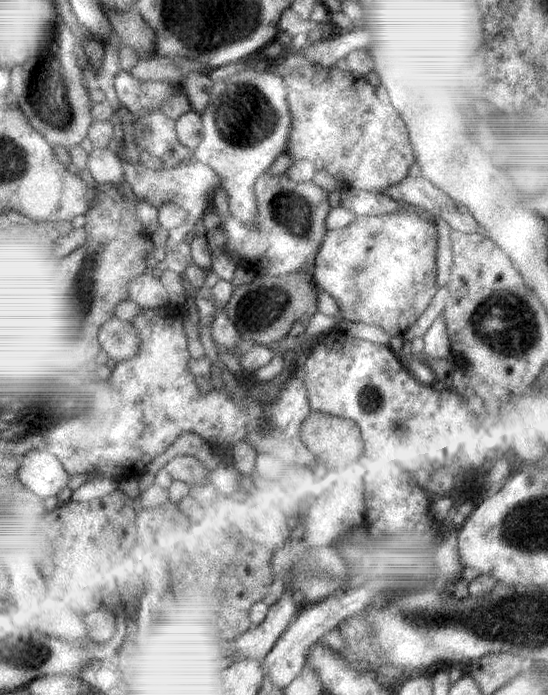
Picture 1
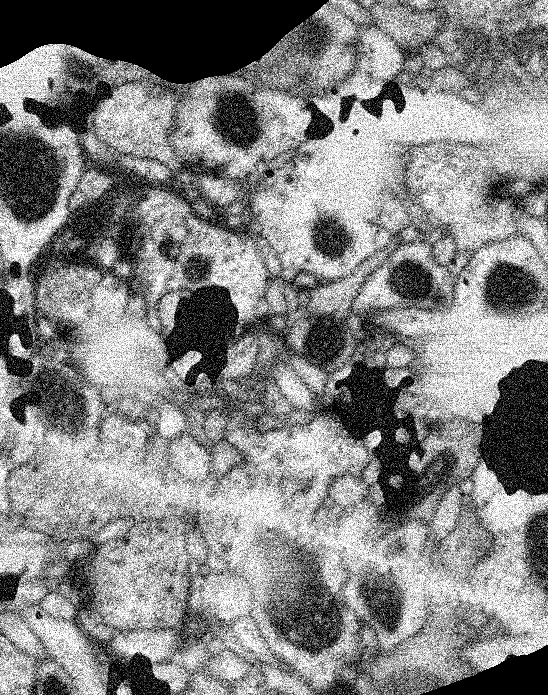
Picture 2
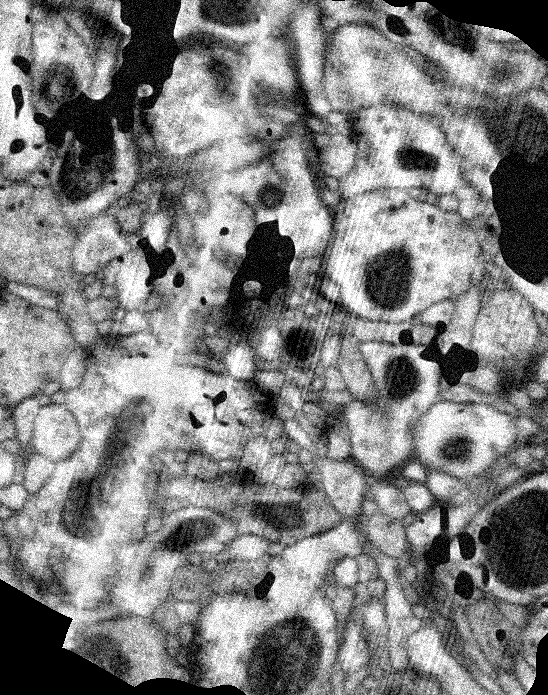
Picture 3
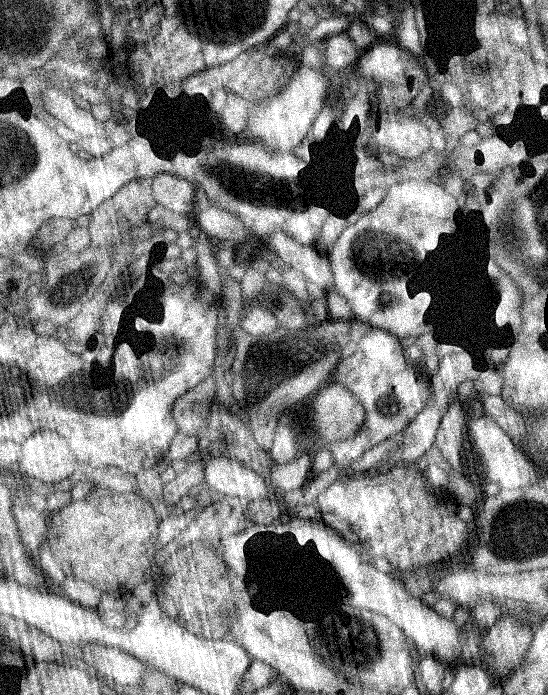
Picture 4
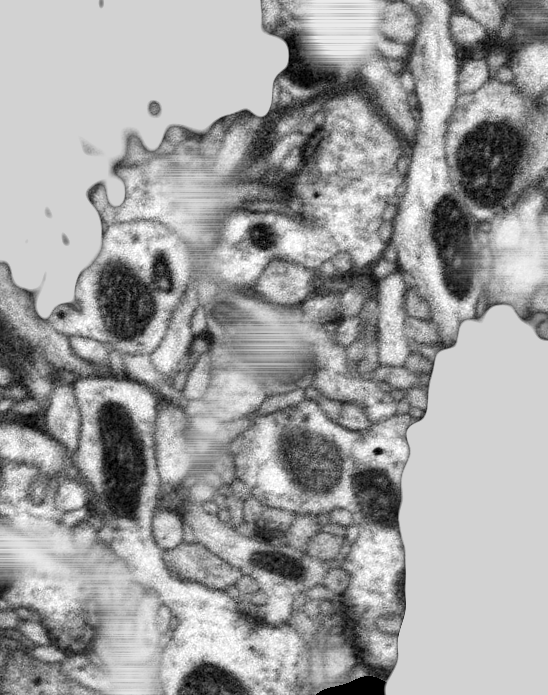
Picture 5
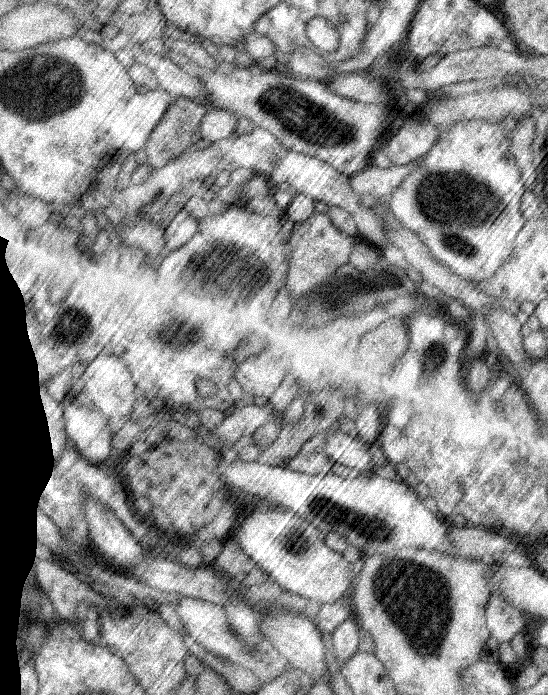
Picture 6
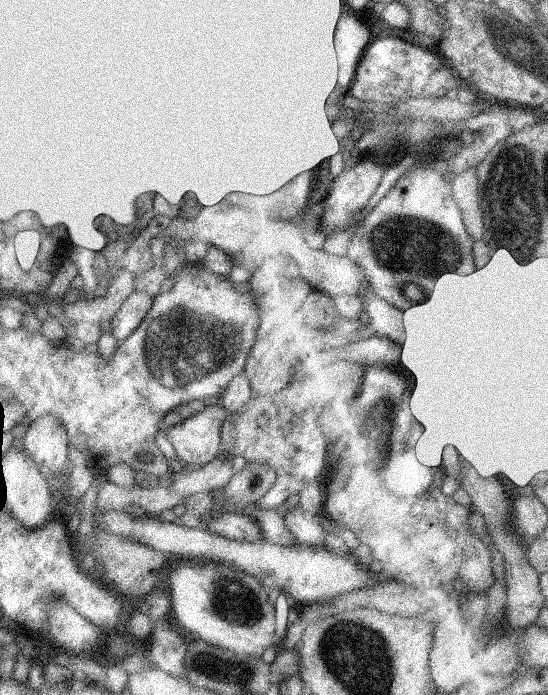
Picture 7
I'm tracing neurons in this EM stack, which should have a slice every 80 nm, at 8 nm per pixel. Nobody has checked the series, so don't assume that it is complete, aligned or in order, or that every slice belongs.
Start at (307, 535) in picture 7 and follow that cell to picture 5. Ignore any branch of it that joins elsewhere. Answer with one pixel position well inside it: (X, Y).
(393, 345)

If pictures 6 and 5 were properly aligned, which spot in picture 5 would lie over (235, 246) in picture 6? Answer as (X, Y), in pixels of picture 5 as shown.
(265, 461)

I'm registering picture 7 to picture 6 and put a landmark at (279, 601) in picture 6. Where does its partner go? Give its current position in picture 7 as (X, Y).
(223, 666)

